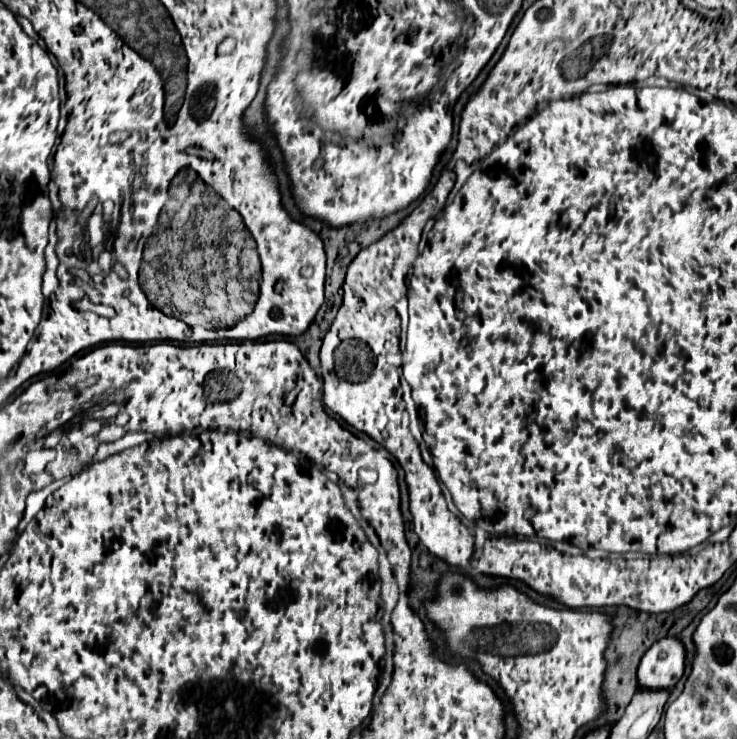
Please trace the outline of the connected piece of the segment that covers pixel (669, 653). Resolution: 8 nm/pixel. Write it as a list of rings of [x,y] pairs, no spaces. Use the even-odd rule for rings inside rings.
[[[662,638],[642,656],[638,666],[638,682],[642,688],[670,688],[684,674],[684,664],[686,650],[680,638]]]

